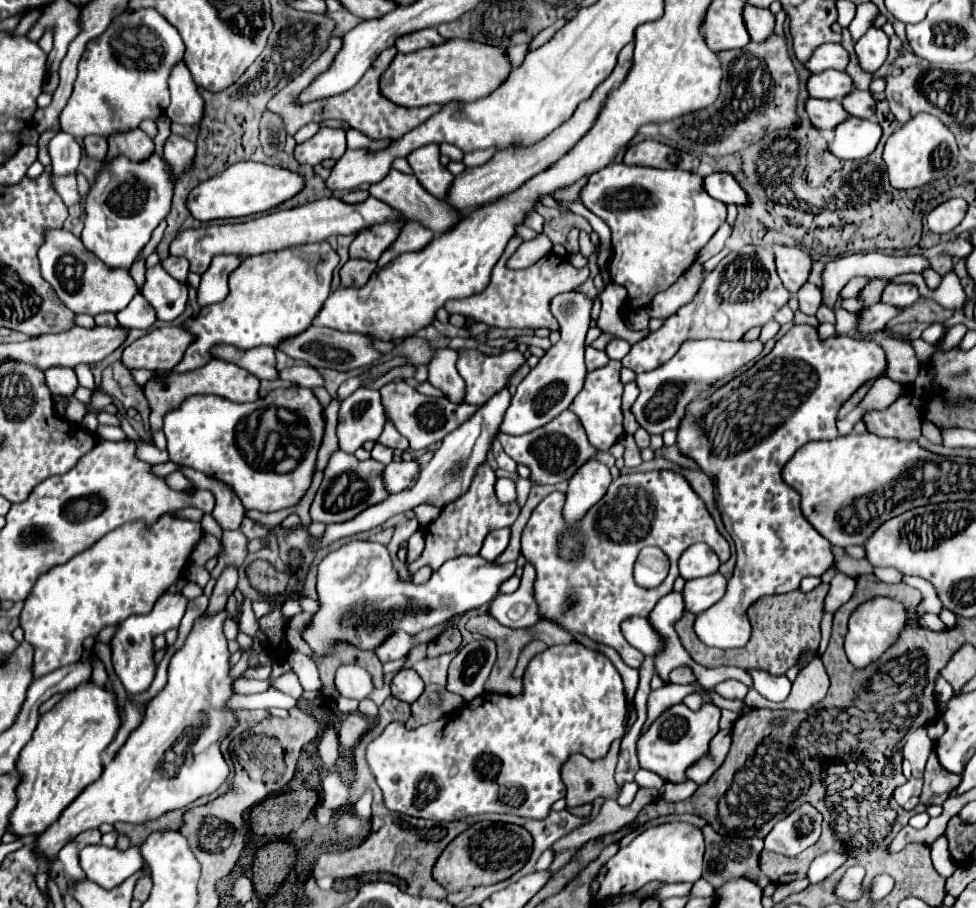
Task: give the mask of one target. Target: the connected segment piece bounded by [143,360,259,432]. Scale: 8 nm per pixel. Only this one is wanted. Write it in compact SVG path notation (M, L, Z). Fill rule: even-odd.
M213 360L213 362L207 362L205 366L201 366L201 370L189 370L185 374L177 374L171 370L167 376L161 376L161 372L157 372L157 376L145 384L143 392L151 406L149 426L151 426L151 432L155 432L155 430L163 428L163 414L173 410L173 406L177 408L187 396L215 394L215 396L227 398L231 402L253 402L259 398L257 390L259 390L259 380L253 378L253 374L249 374L247 370L241 370L239 366L235 366L231 362Z

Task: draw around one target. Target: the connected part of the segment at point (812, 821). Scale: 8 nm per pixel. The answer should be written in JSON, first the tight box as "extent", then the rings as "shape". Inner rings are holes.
{"extent":[765,802,821,856],"shape":[[[805,802],[777,822],[777,826],[765,838],[765,848],[783,856],[801,854],[819,840],[821,820],[821,812]]]}

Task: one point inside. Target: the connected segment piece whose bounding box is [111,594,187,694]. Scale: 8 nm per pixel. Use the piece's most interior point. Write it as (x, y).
(132, 644)

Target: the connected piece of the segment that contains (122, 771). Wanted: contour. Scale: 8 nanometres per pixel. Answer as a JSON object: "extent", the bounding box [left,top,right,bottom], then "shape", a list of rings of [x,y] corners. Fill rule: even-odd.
{"extent":[35,610,235,862],"shape":[[[227,610],[217,614],[201,614],[189,632],[185,646],[171,658],[167,686],[149,702],[143,724],[133,730],[125,746],[117,752],[115,760],[105,766],[101,778],[89,784],[61,814],[53,826],[35,836],[35,856],[57,862],[59,850],[69,844],[77,834],[99,828],[103,822],[145,822],[169,810],[185,808],[201,796],[215,792],[229,774],[219,744],[235,726],[233,710],[225,706],[233,696],[229,678],[229,650],[223,634],[223,622],[229,618]],[[191,732],[193,742],[185,762],[169,774],[163,762],[171,760],[173,742],[181,734]]]}

